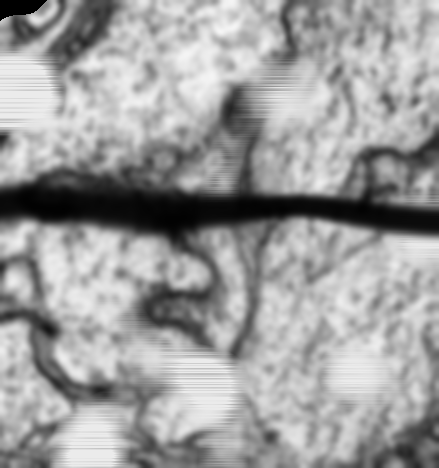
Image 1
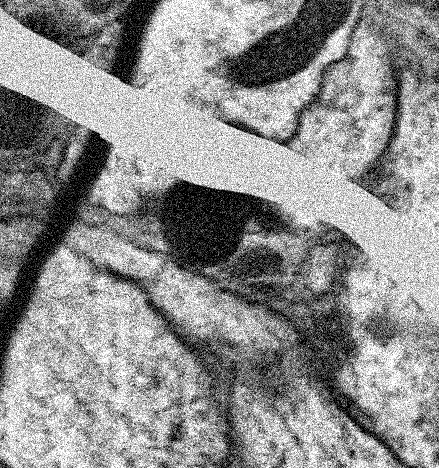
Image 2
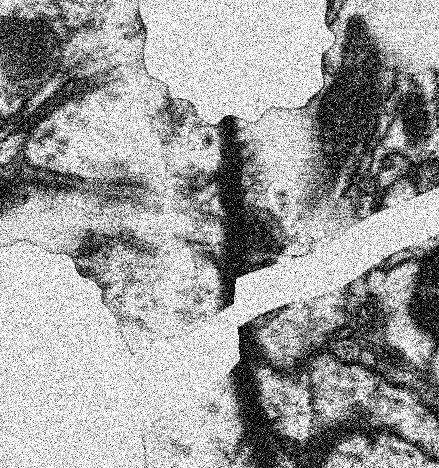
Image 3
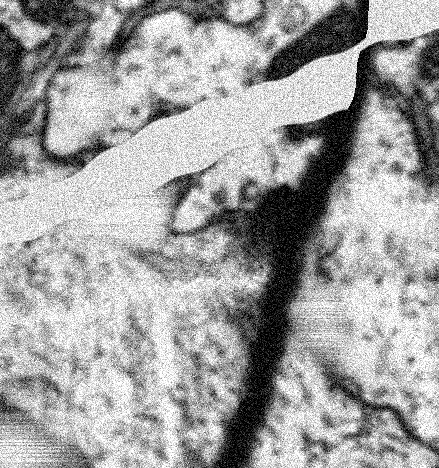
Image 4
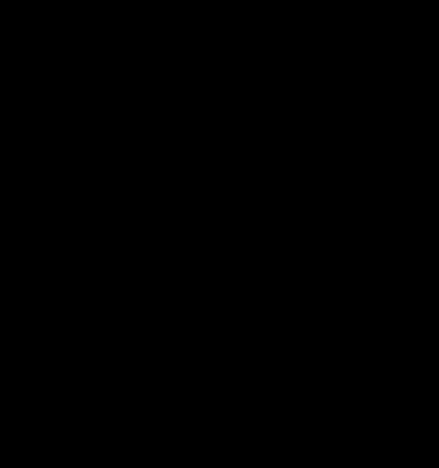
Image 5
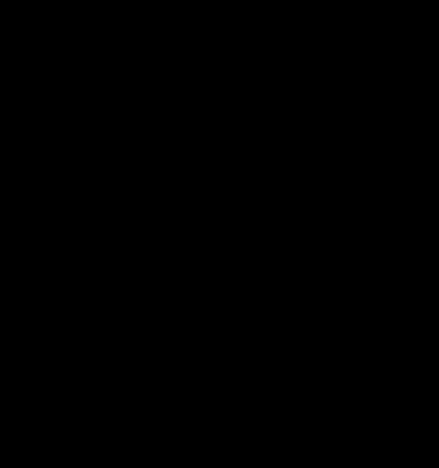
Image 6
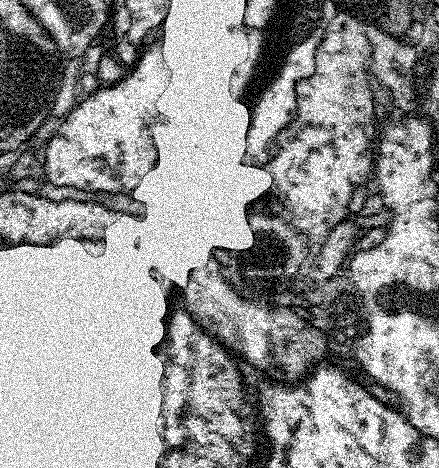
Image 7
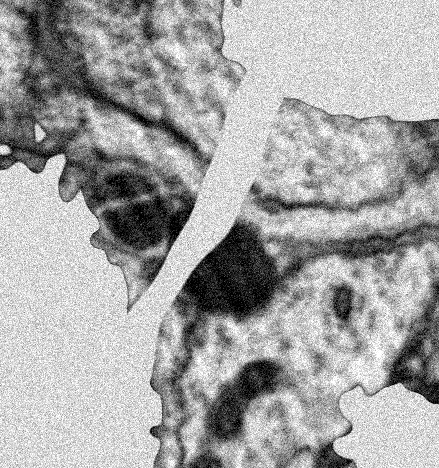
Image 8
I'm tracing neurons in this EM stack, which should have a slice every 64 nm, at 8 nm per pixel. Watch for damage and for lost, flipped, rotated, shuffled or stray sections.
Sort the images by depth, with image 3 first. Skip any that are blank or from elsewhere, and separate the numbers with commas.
3, 8, 7, 2, 4, 1

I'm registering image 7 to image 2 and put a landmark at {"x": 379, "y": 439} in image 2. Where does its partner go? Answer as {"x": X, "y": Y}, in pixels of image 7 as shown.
{"x": 389, "y": 405}

